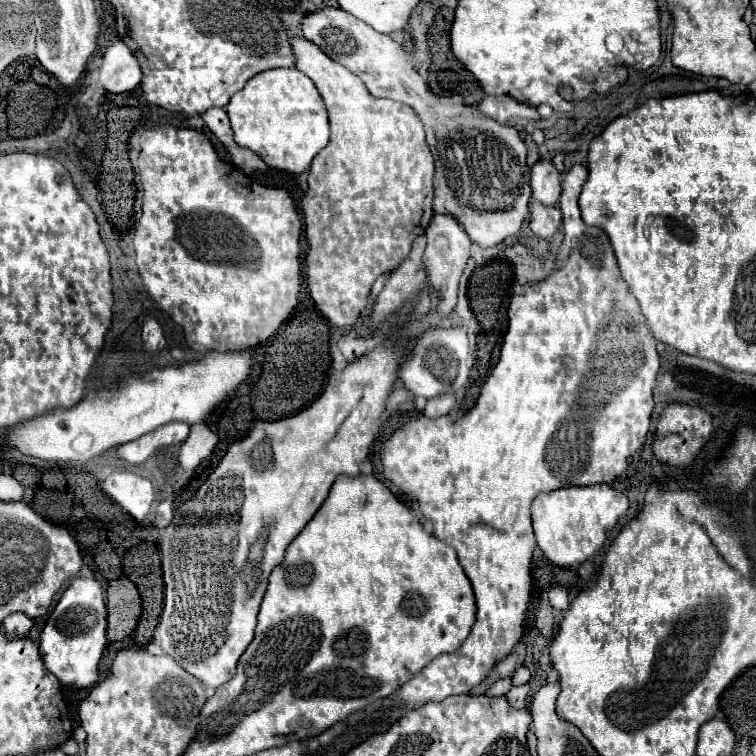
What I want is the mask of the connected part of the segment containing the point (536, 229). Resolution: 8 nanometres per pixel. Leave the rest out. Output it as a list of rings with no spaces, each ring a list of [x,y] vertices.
[[[531,202],[531,224],[533,234],[541,238],[551,238],[561,226],[561,212],[553,206],[543,206],[539,202]]]

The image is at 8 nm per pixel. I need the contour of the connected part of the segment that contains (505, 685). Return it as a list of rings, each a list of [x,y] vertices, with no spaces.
[[[501,678],[501,680],[497,680],[489,690],[487,690],[487,694],[489,696],[503,696],[503,694],[507,694],[511,690],[511,678]]]

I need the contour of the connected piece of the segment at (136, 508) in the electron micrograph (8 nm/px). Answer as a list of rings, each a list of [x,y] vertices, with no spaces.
[[[115,472],[105,478],[101,488],[137,522],[143,522],[149,516],[153,504],[153,486],[147,478],[133,472]]]

